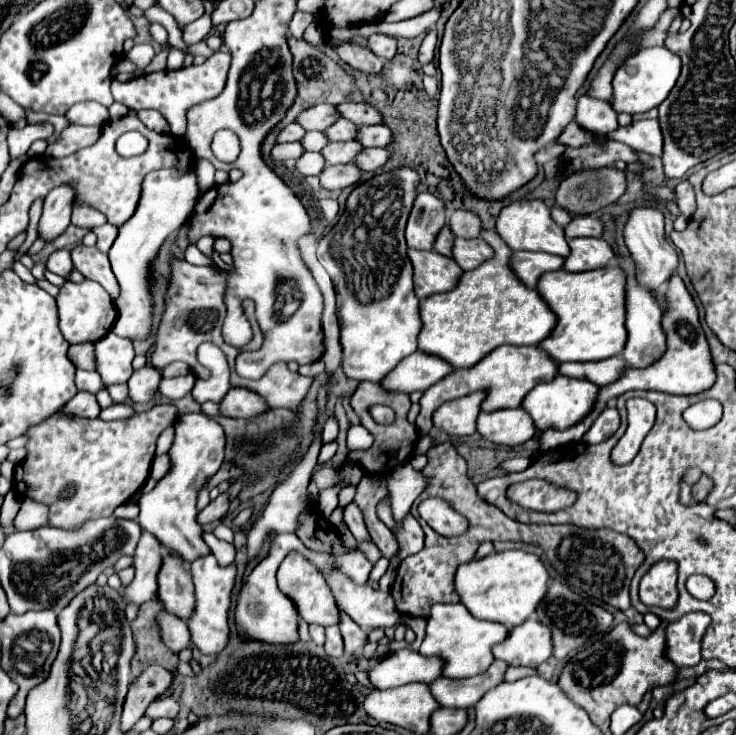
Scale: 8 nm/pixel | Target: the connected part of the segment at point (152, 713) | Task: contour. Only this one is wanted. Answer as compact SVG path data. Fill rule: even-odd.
M163 699L163 701L153 701L149 707L147 707L147 713L145 715L149 715L149 717L153 717L153 719L157 719L157 717L171 717L171 719L175 719L177 717L177 713L179 713L179 709L181 709L181 705L175 701L175 699Z

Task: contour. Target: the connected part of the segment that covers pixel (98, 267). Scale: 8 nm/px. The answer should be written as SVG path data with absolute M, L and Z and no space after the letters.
M77 245L73 247L71 255L73 255L75 269L79 269L85 275L85 279L101 283L113 299L119 295L119 285L109 267L109 259L105 253L101 253L97 247Z

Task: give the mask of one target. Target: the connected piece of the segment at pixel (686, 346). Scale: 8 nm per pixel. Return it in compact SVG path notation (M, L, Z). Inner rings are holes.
M679 275L671 277L665 295L669 299L667 315L663 315L663 329L667 333L667 351L665 351L665 355L659 361L655 361L651 367L645 367L645 369L627 367L627 371L621 375L619 381L601 387L595 409L591 411L591 415L587 415L575 427L571 427L567 431L555 431L555 429L543 431L541 437L539 437L539 451L553 451L561 445L579 443L581 437L585 435L585 431L591 427L591 423L599 415L601 407L605 407L605 403L611 397L619 397L625 391L653 389L653 391L663 391L663 393L673 393L673 395L695 395L695 393L703 393L703 391L711 389L711 385L715 383L715 363L713 363L713 357L711 357L707 337L705 337L705 333L701 329L701 323L699 323L697 307L695 307L693 299L691 299L691 295L689 295L689 291L687 291L687 287L685 287L685 283L681 281Z

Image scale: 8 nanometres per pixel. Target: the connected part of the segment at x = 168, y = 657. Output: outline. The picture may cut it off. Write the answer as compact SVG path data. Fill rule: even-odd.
M147 601L147 603L141 605L139 617L131 623L133 637L135 637L135 643L137 643L137 653L131 661L131 669L133 669L131 679L133 681L139 677L139 673L143 673L143 669L147 669L147 665L153 665L153 663L163 665L173 675L177 673L179 657L177 657L177 653L169 651L159 637L157 615L161 611L163 611L161 601Z

